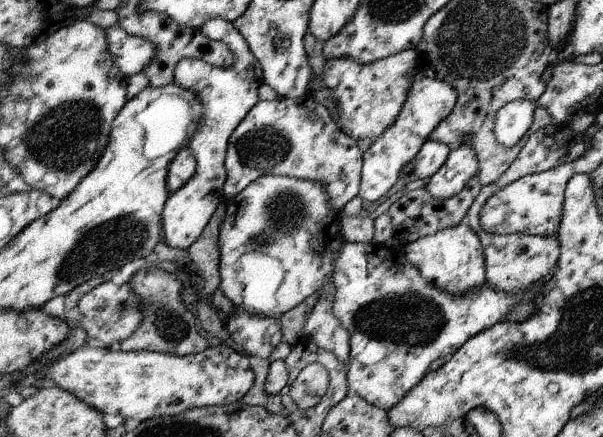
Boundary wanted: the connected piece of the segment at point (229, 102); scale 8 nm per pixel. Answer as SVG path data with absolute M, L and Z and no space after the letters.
M216 17L208 20L200 32L215 41L229 46L232 54L232 66L219 69L210 66L207 61L200 59L184 59L176 69L177 83L188 90L193 90L202 101L203 115L199 127L196 128L188 148L198 161L195 175L178 192L172 194L164 211L165 242L174 248L186 250L203 234L211 216L215 214L222 198L222 186L227 180L224 172L224 154L230 144L231 135L235 128L243 122L251 108L258 103L258 88L264 84L263 67L259 59L250 52L247 40L231 21Z

